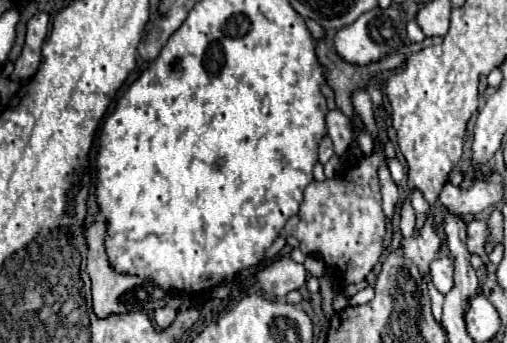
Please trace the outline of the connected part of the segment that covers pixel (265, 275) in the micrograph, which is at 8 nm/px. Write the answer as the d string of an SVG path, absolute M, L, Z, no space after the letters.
M280 258L264 266L256 274L256 280L262 286L264 294L284 298L288 292L298 290L300 286L306 284L306 270L302 264L296 264L290 258Z

